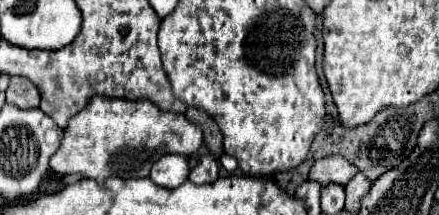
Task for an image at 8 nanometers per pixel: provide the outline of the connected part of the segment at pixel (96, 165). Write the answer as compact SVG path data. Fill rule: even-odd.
M94 96L84 110L70 118L64 128L62 144L50 158L50 170L56 174L82 174L96 182L110 176L146 178L150 168L164 154L194 154L202 146L202 128L184 114L160 110L152 100Z

